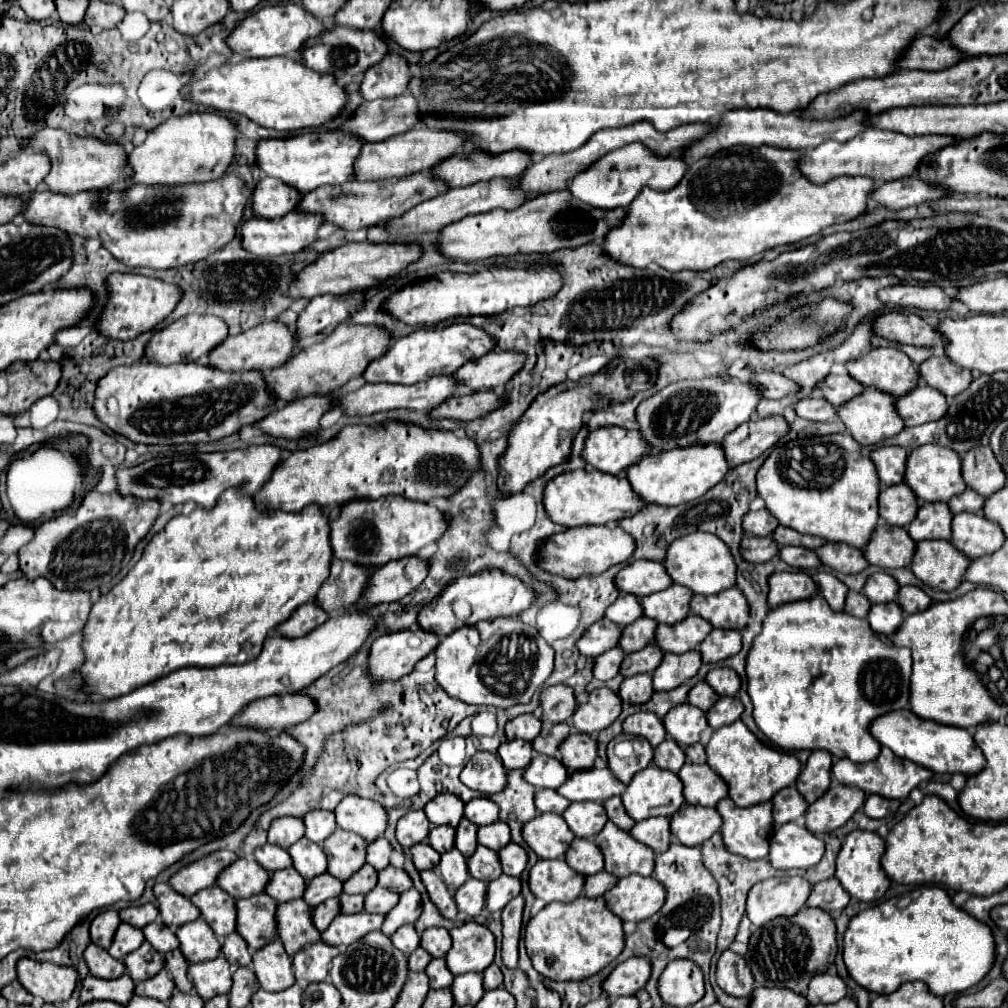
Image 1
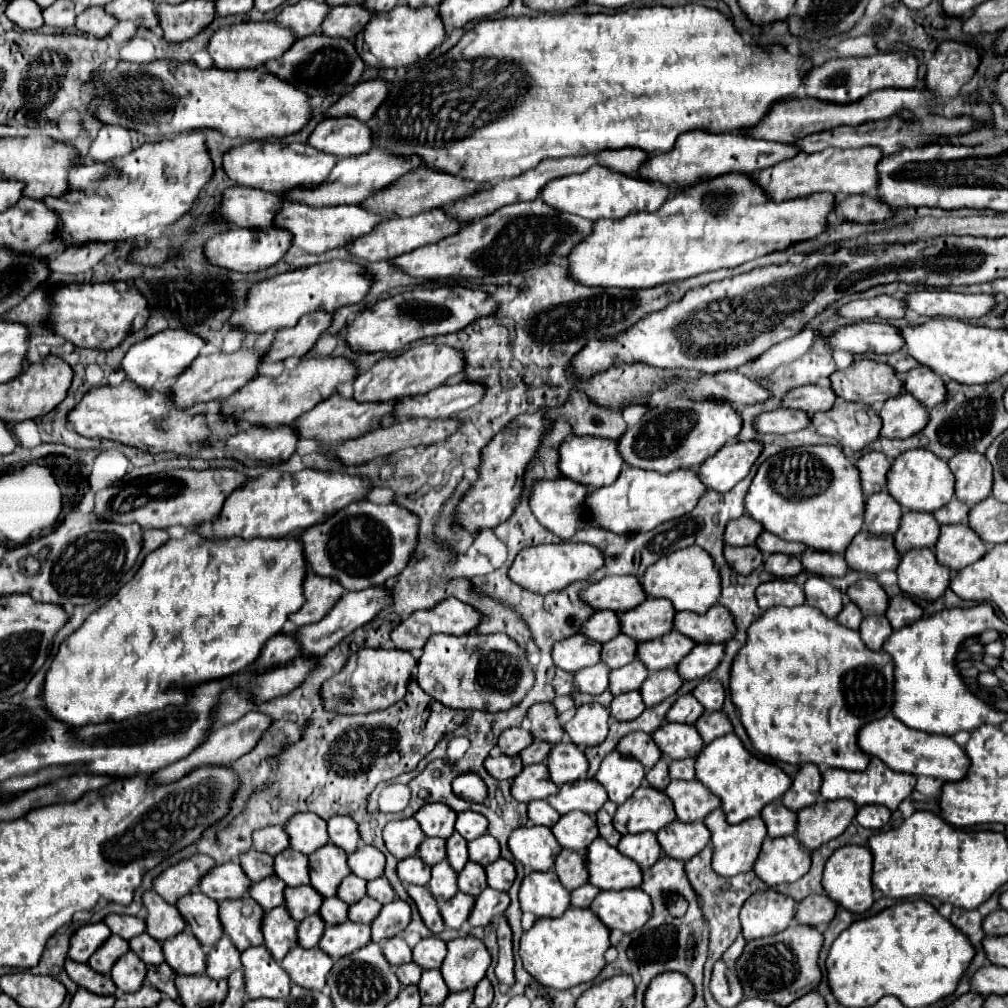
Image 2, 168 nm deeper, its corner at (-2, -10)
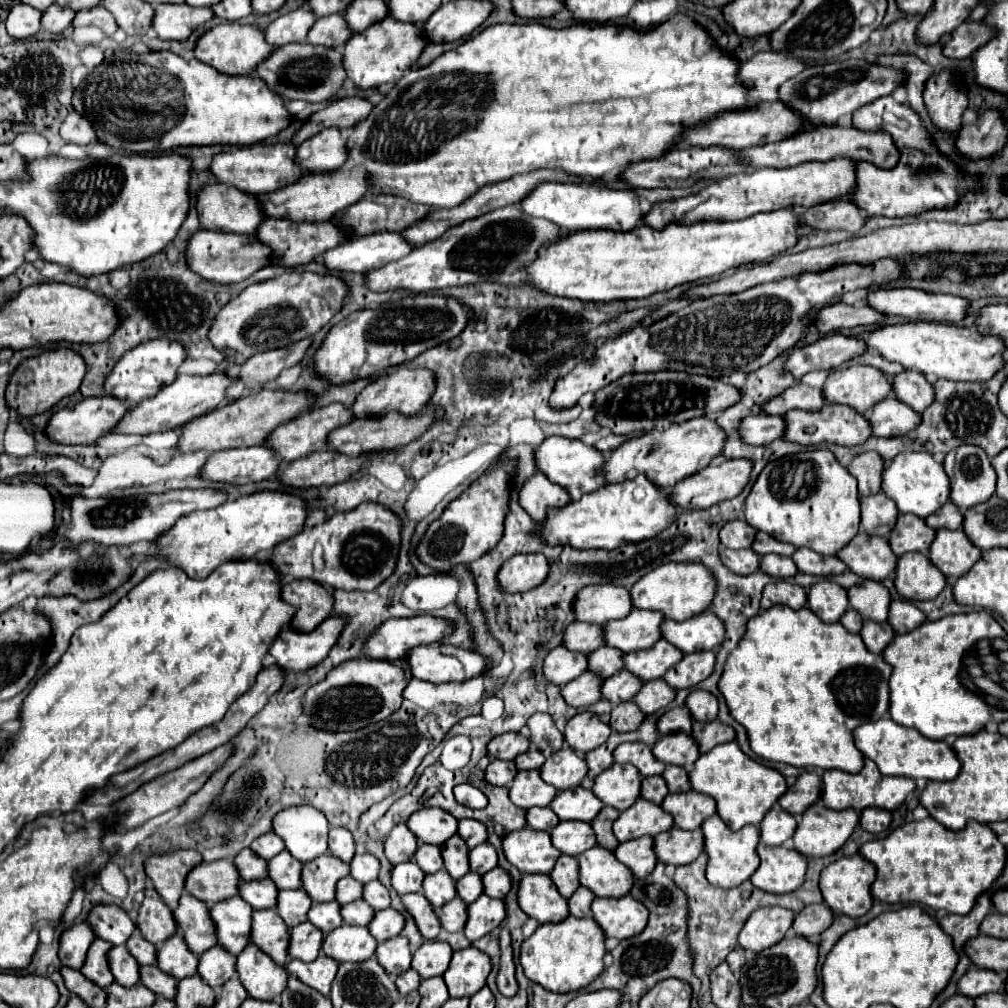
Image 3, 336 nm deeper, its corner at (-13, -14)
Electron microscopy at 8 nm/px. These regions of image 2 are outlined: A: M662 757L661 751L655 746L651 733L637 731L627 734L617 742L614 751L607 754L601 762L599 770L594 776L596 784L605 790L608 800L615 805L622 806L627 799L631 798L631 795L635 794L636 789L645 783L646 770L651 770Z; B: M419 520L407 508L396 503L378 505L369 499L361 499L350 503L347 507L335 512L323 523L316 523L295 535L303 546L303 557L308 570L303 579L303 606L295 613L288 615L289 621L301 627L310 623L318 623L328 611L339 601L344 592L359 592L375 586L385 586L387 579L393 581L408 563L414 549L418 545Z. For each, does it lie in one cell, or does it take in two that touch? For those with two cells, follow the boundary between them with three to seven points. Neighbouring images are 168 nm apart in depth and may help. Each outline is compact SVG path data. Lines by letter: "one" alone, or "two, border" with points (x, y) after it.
A: two, border (614, 751), (616, 750), (625, 756), (634, 758), (645, 770)
B: two, border (309, 569), (321, 576), (332, 578), (345, 590)

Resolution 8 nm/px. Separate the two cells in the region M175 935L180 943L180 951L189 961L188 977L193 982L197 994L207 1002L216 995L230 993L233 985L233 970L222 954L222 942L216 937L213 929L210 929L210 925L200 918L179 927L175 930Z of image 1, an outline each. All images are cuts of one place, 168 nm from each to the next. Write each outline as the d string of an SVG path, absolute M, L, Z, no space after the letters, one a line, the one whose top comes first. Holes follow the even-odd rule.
M202 918L185 923L175 930L175 935L180 943L180 951L189 964L210 961L222 954L222 942Z
M220 954L210 961L190 964L188 977L197 994L207 1002L216 995L230 993L233 985L232 972L231 964L225 955Z

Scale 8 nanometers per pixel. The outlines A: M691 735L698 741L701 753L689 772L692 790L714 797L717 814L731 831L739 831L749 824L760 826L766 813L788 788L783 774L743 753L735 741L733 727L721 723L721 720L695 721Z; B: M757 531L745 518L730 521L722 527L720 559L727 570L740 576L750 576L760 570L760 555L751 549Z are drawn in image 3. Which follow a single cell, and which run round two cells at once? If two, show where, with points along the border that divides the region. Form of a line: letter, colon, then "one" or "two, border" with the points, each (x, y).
A: two, border (734, 741), (722, 742), (701, 754)
B: two, border (722, 547), (736, 549), (750, 549)

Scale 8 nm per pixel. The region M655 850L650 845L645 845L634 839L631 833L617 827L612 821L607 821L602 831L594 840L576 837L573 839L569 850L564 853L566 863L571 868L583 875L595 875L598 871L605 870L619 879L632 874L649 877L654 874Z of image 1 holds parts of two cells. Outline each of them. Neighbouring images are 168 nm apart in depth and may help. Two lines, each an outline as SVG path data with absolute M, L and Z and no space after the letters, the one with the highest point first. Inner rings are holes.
M607 821L602 831L594 837L594 843L599 846L605 860L604 870L619 879L632 874L649 877L654 874L655 850L634 839L631 833L617 827L612 821Z
M579 837L573 839L569 850L564 853L564 858L573 870L586 876L595 875L605 868L601 849L590 839Z

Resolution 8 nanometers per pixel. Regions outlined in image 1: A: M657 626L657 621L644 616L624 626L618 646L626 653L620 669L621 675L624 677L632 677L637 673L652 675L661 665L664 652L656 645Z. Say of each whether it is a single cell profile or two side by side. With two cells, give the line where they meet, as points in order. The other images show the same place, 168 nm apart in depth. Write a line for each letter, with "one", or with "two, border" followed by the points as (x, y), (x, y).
A: two, border (655, 644), (653, 643), (626, 654)

